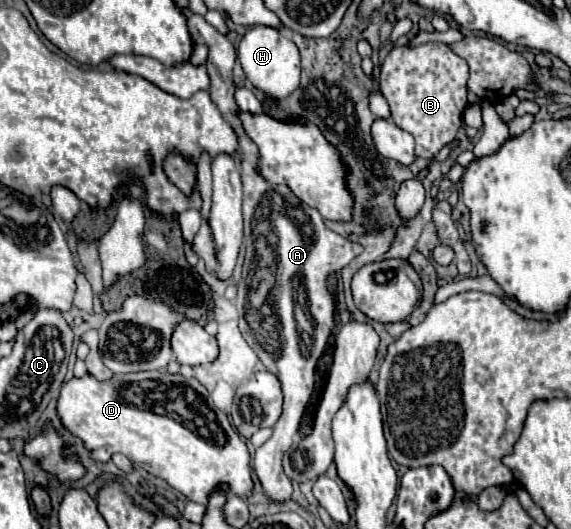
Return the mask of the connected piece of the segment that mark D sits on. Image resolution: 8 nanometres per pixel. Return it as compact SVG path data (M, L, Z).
M161 371L115 375L111 381L97 381L93 375L85 375L81 379L73 377L69 383L63 383L57 399L57 413L63 425L85 443L95 461L109 461L113 453L123 453L151 475L165 479L171 487L195 503L207 503L211 493L221 485L225 485L225 493L235 493L247 499L253 495L255 483L251 479L245 439L241 439L237 429L233 429L229 417L223 411L207 403L207 397L211 395L207 389L201 389L197 381L195 389L191 389L183 375Z

